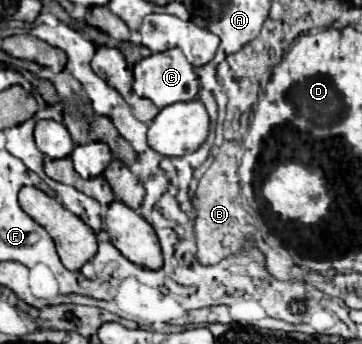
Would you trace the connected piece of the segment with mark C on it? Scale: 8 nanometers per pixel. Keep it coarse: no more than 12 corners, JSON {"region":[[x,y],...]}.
{"region":[[179,49],[141,59],[133,91],[159,109],[193,101],[199,79]]}

